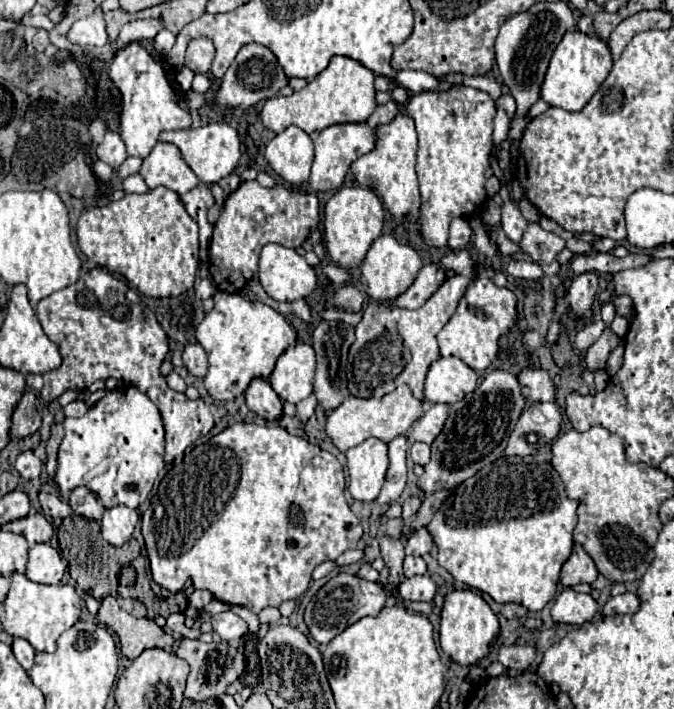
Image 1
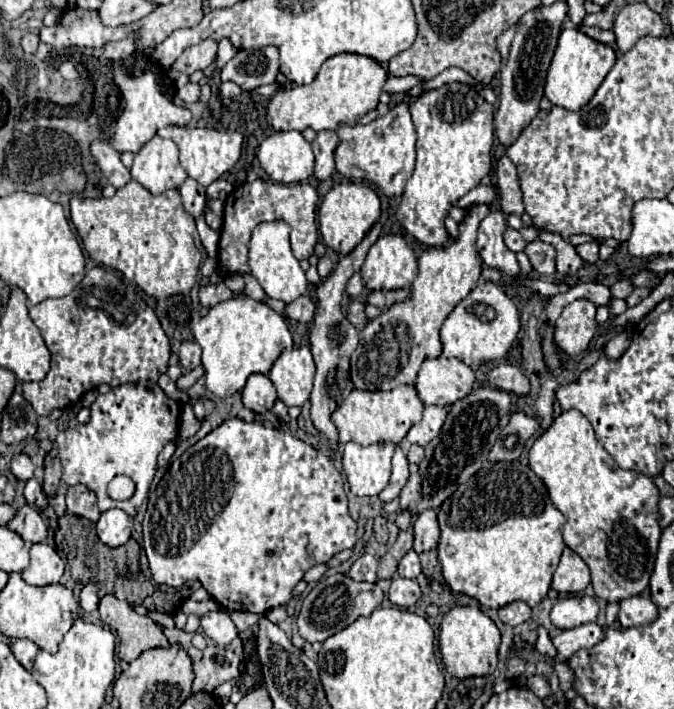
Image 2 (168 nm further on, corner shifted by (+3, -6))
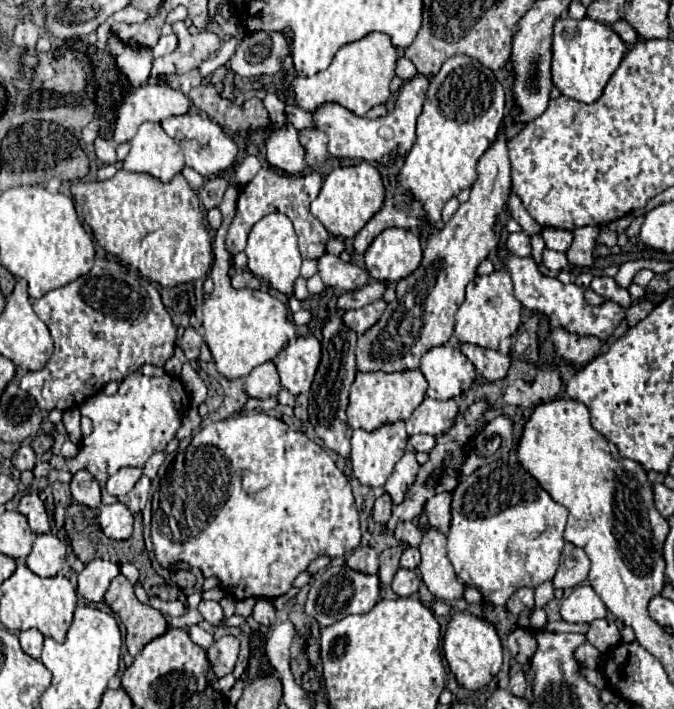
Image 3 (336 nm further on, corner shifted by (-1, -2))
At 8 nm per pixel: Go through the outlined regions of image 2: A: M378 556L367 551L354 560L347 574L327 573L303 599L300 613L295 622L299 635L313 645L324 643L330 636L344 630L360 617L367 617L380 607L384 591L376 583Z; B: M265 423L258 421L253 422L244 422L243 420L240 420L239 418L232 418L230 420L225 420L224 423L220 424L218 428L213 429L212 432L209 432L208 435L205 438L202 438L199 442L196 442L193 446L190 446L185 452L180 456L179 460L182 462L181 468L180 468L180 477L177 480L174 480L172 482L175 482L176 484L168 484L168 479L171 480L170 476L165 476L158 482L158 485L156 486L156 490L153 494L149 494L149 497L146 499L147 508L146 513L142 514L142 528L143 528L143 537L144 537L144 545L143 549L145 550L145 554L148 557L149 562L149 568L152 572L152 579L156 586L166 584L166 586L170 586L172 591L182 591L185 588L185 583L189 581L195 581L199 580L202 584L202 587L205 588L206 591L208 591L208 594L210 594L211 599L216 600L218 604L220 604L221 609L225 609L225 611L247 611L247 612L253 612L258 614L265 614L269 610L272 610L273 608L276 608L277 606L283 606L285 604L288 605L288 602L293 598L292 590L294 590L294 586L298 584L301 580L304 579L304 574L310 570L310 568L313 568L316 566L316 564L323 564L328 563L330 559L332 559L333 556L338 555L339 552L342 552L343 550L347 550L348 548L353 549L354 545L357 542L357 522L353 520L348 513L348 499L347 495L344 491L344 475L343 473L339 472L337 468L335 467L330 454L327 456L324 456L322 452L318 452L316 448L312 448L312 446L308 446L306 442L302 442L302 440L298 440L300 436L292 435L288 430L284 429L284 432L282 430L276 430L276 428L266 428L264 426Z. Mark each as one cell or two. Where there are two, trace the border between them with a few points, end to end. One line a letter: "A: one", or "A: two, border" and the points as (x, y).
A: two, border (347, 574), (356, 581), (375, 583)
B: one

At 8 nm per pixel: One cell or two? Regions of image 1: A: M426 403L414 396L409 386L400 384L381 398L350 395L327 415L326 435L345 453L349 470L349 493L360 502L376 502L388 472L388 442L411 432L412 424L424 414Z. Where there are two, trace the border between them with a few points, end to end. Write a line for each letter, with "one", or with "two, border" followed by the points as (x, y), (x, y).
A: two, border (387, 443), (377, 437), (370, 436), (361, 443), (353, 445), (345, 453)

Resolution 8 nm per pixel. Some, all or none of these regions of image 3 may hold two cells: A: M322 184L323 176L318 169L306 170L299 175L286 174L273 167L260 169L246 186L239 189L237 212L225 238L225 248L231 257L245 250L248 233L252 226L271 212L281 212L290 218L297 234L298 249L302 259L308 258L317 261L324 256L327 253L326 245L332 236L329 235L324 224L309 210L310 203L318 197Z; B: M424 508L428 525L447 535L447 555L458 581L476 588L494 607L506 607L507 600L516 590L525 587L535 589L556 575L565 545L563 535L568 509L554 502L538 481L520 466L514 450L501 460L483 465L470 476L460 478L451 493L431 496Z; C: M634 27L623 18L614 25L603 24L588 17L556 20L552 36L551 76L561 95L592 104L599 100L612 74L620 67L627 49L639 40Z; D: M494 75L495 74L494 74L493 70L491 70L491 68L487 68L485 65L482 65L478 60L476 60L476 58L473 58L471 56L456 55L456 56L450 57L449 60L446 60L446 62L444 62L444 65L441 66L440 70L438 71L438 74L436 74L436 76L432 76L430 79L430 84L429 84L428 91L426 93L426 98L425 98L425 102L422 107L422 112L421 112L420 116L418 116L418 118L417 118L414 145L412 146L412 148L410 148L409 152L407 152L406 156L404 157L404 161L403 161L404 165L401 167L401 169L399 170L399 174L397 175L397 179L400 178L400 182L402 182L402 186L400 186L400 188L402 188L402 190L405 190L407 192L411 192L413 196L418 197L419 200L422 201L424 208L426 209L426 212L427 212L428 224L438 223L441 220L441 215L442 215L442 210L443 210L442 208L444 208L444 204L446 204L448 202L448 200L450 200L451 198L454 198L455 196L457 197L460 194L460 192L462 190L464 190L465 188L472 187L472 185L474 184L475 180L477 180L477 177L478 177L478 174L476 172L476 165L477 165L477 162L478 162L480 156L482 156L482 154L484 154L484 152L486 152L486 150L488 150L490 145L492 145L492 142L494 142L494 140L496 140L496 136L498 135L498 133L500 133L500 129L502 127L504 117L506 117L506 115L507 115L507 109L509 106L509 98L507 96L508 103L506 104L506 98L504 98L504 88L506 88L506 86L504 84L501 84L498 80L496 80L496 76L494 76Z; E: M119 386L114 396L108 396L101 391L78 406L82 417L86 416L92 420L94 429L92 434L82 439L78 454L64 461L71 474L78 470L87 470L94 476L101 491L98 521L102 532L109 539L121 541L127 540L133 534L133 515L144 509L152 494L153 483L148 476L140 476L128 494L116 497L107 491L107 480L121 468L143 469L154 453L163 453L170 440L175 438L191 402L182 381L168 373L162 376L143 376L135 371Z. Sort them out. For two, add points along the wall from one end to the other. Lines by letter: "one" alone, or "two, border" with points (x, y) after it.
A: one
B: two, border (451, 492), (451, 519), (447, 534)
C: two, border (611, 25), (611, 28), (628, 46)
D: one
E: two, border (101, 505), (119, 500), (133, 514)

